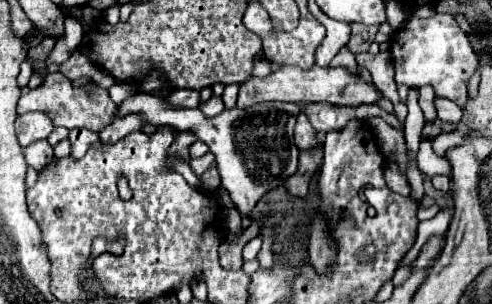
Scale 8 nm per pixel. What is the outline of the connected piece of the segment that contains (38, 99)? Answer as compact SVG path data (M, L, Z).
M47 74L45 82L41 88L37 90L29 90L25 96L21 96L19 100L19 108L17 114L25 114L25 112L45 112L47 116L51 116L53 126L65 126L65 128L87 128L93 132L103 130L107 124L111 124L113 116L115 116L115 102L109 98L107 90L99 88L99 90L85 90L85 88L75 88L71 84L71 80L67 80L61 74Z

